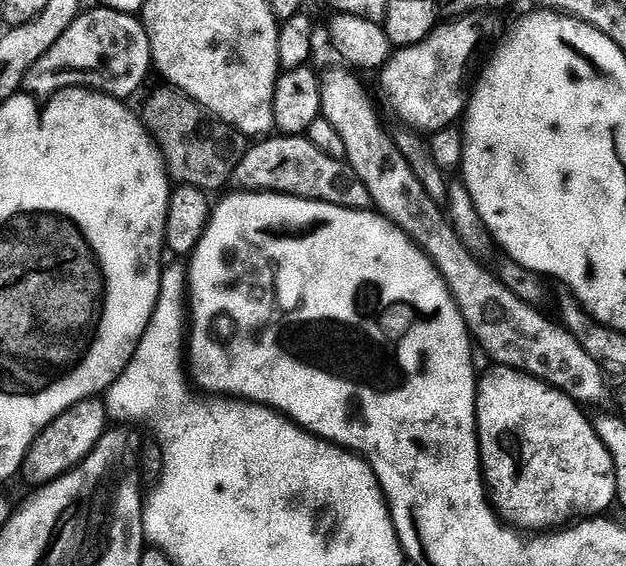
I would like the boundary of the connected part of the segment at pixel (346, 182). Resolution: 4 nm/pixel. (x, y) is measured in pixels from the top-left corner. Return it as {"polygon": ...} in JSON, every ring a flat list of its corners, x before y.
{"polygon":[[270,135,251,145,254,146,247,153,245,150,234,166,232,185,235,190,287,193,289,197,303,197,315,203,323,201,345,209,366,209,371,204,364,183,349,164,337,157,324,155,320,147,310,142,309,136]]}

